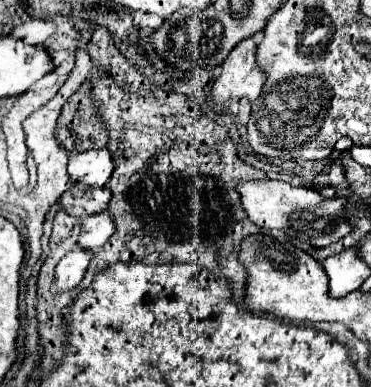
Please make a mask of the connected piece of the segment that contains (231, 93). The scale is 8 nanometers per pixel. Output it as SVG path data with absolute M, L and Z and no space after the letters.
M252 38L240 42L224 60L220 76L212 86L212 102L228 104L230 100L254 102L260 96L264 74L254 64L256 44Z

